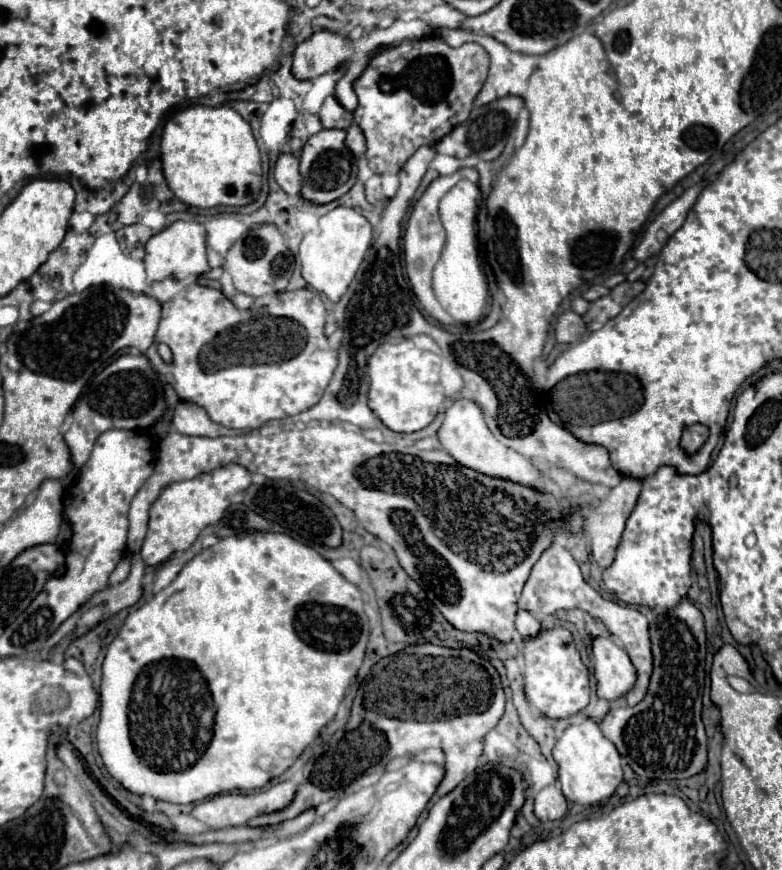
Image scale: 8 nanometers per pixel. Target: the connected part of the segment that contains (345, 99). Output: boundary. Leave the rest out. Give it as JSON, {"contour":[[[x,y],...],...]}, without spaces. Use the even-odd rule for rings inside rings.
{"contour":[[[420,18],[416,20],[394,20],[390,28],[374,28],[370,34],[364,34],[362,38],[358,40],[350,40],[346,36],[340,36],[336,32],[330,32],[330,30],[320,30],[320,32],[314,32],[310,38],[306,38],[304,42],[300,42],[292,54],[292,76],[296,80],[314,80],[318,76],[324,76],[326,72],[330,70],[336,70],[340,66],[346,66],[346,72],[340,76],[340,80],[336,82],[334,86],[334,96],[338,96],[338,102],[342,104],[342,108],[346,108],[348,112],[354,112],[354,108],[358,106],[358,98],[352,90],[352,82],[362,74],[362,70],[366,68],[368,60],[380,50],[380,48],[386,48],[386,46],[396,46],[400,44],[402,40],[410,38],[424,38],[424,36],[432,36],[436,30],[430,28],[426,22],[422,22]]]}

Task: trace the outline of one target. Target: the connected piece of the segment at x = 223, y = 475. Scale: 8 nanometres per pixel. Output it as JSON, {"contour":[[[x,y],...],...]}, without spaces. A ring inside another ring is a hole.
{"contour":[[[234,463],[220,466],[212,472],[198,474],[192,480],[168,484],[150,506],[148,532],[144,538],[144,546],[140,550],[142,560],[148,566],[158,566],[164,560],[168,560],[174,552],[190,548],[206,526],[216,524],[224,516],[226,508],[230,506],[230,498],[238,492],[244,492],[250,484],[252,484],[252,474],[240,464]]]}

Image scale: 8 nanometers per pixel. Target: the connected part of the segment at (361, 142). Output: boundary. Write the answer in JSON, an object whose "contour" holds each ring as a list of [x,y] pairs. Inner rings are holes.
{"contour":[[[352,124],[346,130],[346,148],[350,148],[350,152],[354,152],[356,158],[362,158],[366,152],[366,138],[362,136],[362,130],[358,128],[358,124]]]}

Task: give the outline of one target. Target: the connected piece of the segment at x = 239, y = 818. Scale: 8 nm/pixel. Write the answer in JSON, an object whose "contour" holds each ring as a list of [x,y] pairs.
{"contour":[[[278,782],[276,786],[258,792],[258,794],[222,794],[222,796],[214,796],[210,800],[204,800],[202,804],[196,804],[192,810],[192,816],[200,822],[204,822],[208,828],[230,828],[230,826],[244,826],[250,818],[258,816],[258,814],[270,814],[270,812],[278,812],[284,810],[292,798],[296,794],[296,786],[292,782]]]}

